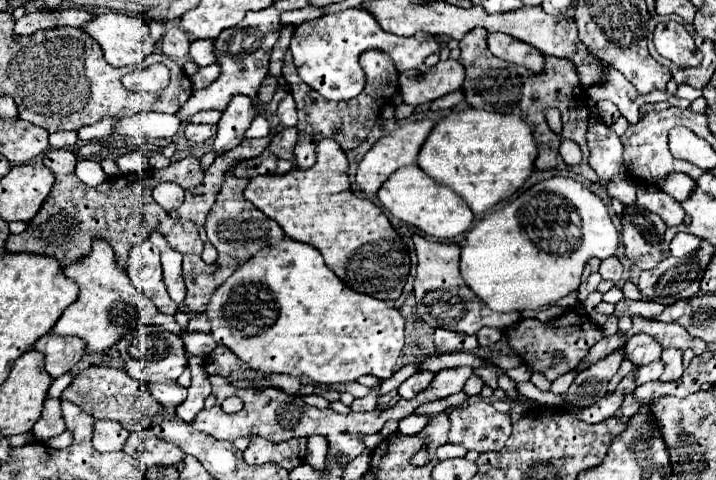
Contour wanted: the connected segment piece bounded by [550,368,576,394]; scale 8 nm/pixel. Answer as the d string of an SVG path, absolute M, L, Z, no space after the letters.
M574 368L574 372L566 372L566 376L560 376L558 380L554 380L552 386L550 386L550 390L552 390L554 394L564 394L564 392L568 390L568 386L572 384L574 378L576 378L576 368Z

